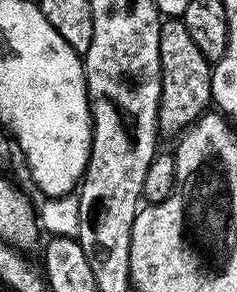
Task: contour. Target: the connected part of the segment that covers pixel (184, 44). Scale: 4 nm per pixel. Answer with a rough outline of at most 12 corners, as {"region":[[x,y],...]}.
{"region":[[180,18],[160,26],[158,131],[206,115],[212,64]]}

